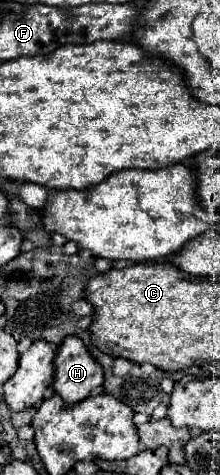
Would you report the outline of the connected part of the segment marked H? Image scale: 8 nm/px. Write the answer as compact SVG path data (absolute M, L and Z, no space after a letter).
M76 335L62 341L54 365L56 375L52 387L68 405L86 399L104 381L102 365L90 355L84 341Z

